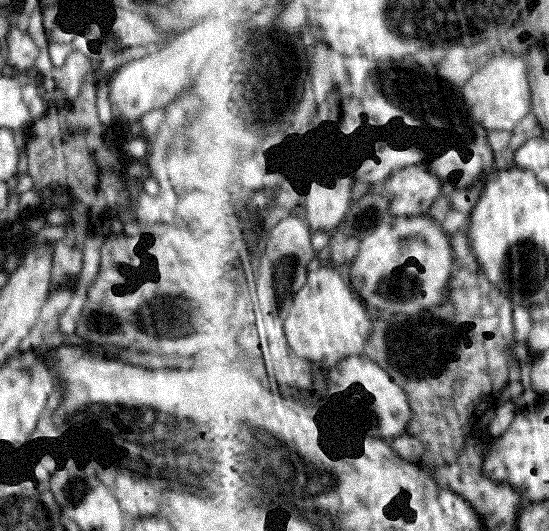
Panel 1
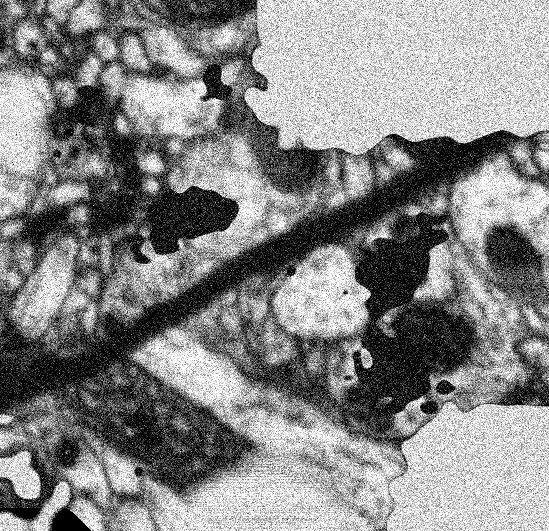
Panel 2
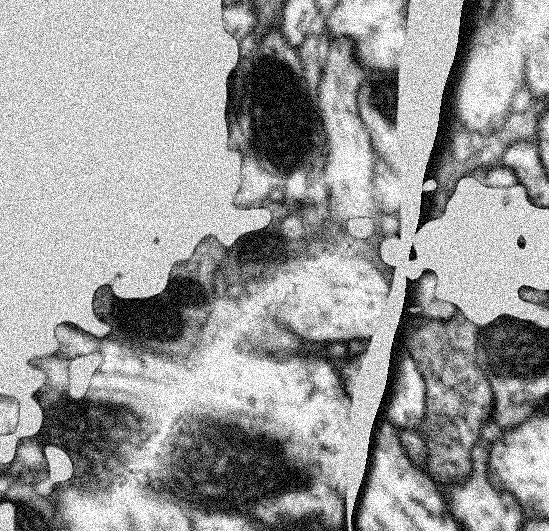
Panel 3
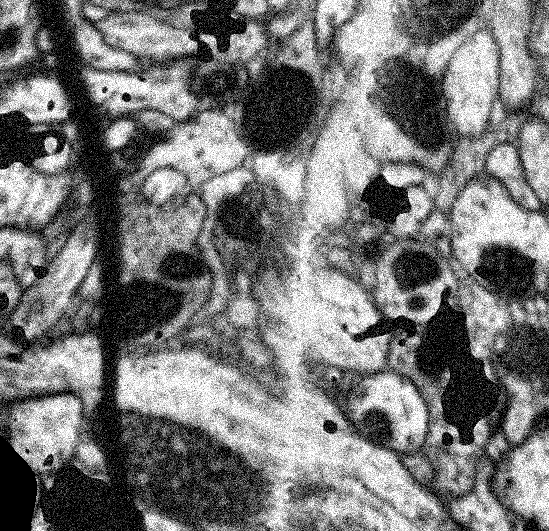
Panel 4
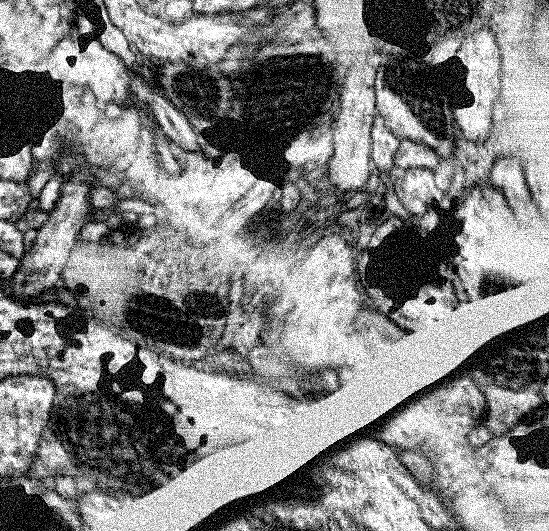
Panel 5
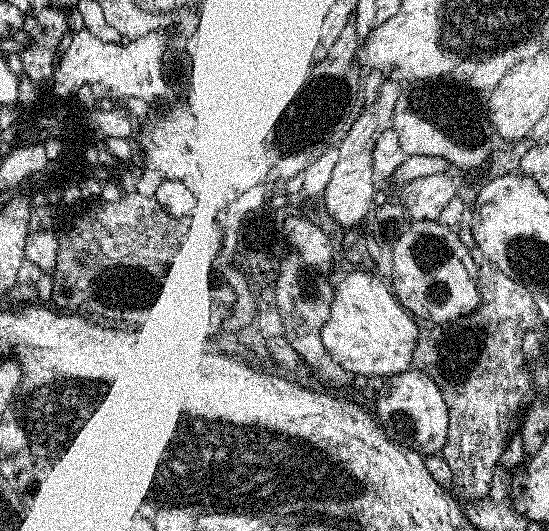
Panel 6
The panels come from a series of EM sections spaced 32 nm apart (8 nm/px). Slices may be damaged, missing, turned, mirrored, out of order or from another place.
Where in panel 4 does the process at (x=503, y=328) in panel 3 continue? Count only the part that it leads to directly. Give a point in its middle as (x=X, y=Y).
(x=522, y=362)

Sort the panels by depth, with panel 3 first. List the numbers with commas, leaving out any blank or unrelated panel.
3, 5, 4, 6, 2, 1

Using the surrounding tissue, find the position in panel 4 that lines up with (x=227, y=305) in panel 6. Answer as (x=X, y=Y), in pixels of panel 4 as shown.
(x=198, y=290)

